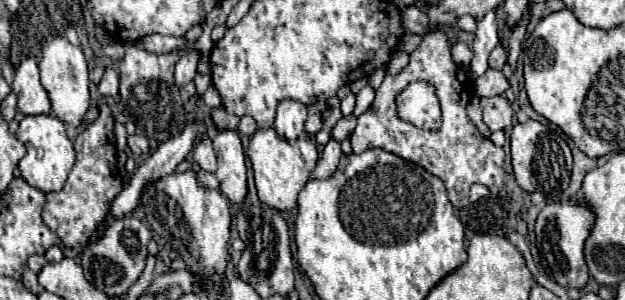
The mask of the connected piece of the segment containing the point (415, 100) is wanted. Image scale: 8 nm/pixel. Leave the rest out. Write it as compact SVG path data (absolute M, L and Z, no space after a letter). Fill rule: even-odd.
M418 81L410 83L398 97L398 115L404 121L414 123L422 129L438 129L440 127L440 103L434 93L434 87Z

